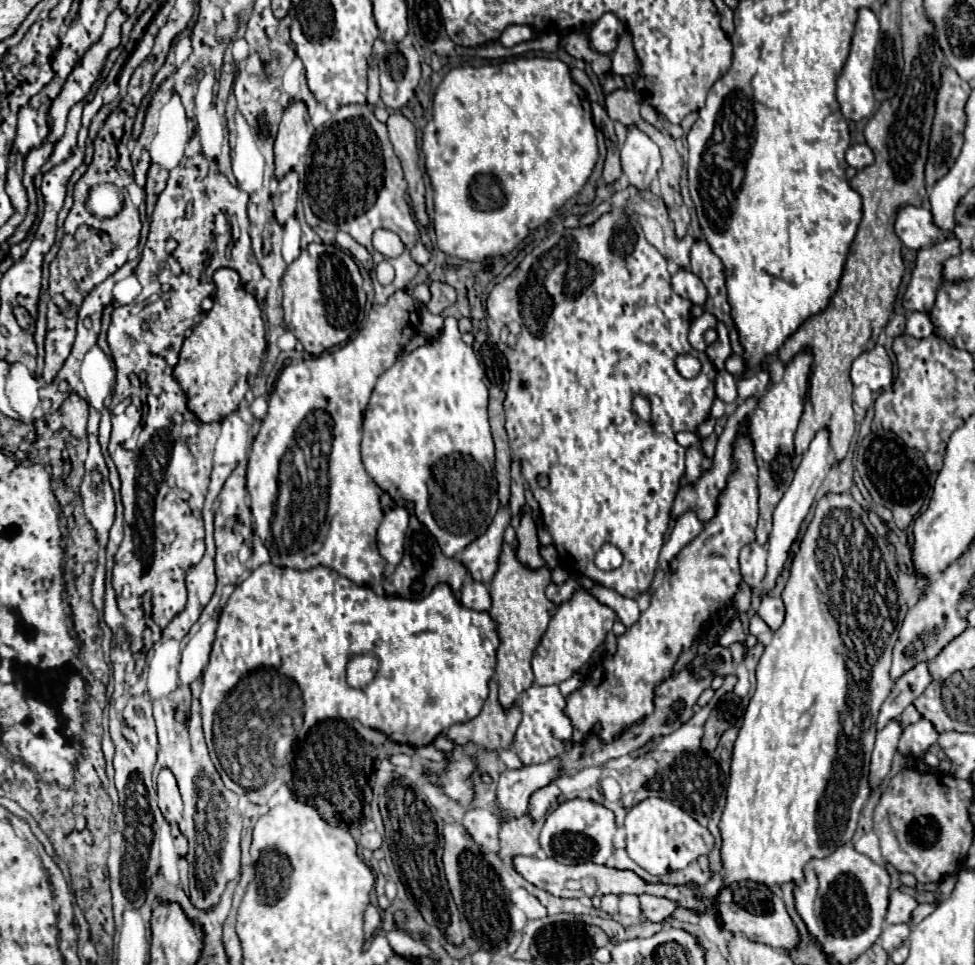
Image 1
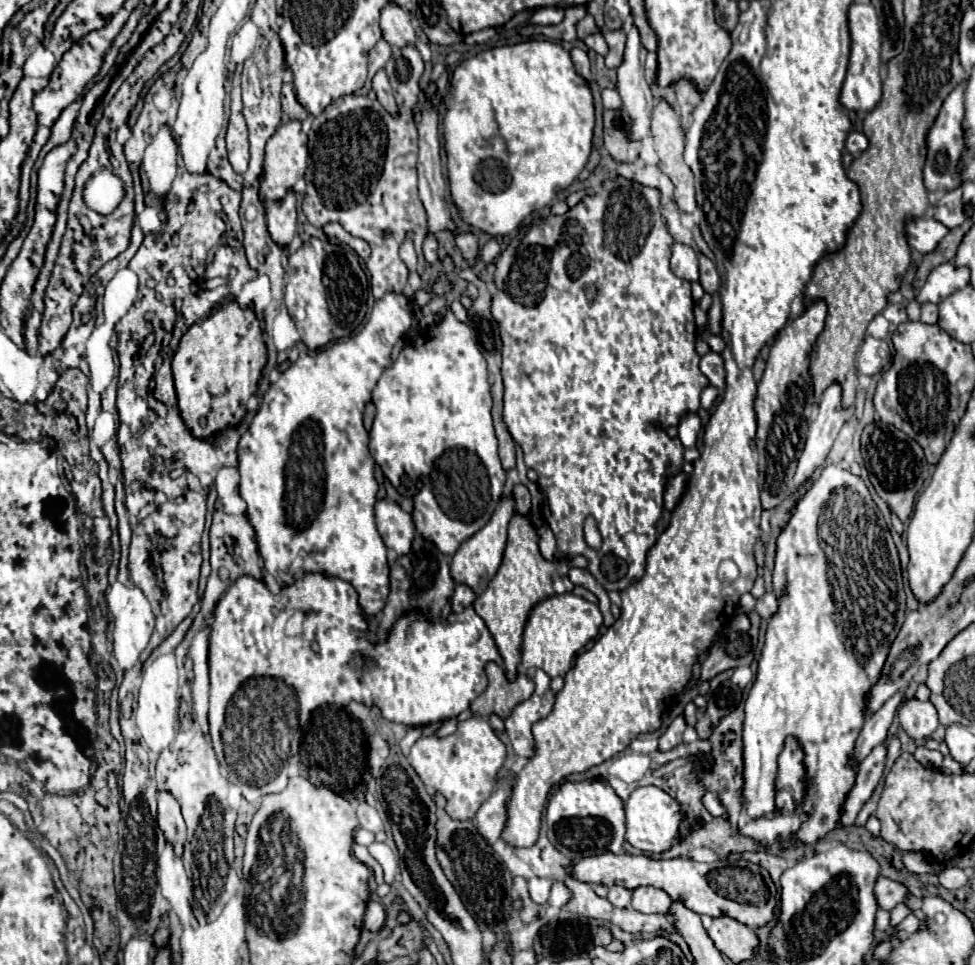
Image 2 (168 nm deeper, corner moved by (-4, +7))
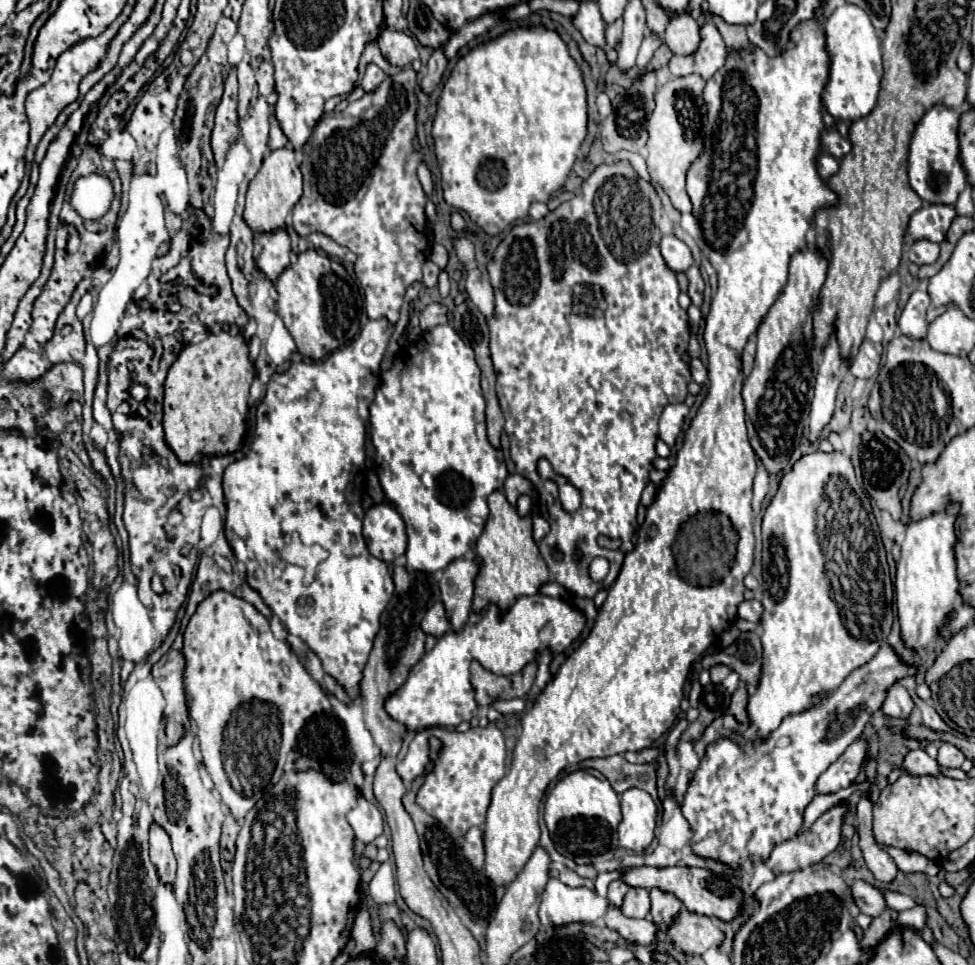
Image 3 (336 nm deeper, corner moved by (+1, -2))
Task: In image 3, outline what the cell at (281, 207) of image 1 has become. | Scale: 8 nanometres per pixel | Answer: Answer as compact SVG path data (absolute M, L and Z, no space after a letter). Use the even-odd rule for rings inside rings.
M286 227L270 233L256 233L254 259L260 271L264 271L270 281L276 281L276 277L290 265L290 237Z

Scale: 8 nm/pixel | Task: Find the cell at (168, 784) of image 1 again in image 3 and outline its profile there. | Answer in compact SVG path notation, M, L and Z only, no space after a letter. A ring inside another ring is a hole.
M160 825L150 827L150 859L158 869L158 875L164 883L174 883L176 875L176 857L172 851L172 841Z

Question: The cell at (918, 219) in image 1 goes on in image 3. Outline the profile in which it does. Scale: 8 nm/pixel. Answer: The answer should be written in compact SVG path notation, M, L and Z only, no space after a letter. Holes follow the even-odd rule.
M918 239L906 251L908 259L916 265L932 265L938 259L938 253L940 253L940 247L932 241L926 241L926 239Z

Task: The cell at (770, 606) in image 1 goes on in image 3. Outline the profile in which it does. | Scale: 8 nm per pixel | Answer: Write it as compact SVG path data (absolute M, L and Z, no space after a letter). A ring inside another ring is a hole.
M752 599L752 601L742 601L738 605L738 617L740 619L746 619L746 621L752 621L752 623L758 623L760 621L760 615L764 613L764 607L758 599Z

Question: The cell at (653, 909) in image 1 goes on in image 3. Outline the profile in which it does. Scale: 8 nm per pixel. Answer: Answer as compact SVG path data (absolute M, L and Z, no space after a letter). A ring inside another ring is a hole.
M630 889L620 911L632 919L644 919L650 911L650 893L646 889Z

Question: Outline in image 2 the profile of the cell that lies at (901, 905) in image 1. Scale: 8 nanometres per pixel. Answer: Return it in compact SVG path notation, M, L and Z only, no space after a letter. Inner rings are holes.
M877 876L875 880L875 898L879 908L883 910L891 910L895 904L905 900L905 892L907 888L895 880L889 880L885 876Z

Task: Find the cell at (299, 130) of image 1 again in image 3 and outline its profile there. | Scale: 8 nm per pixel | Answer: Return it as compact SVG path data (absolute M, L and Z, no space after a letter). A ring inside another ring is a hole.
M282 147L270 151L256 177L250 181L246 193L244 219L254 231L274 231L286 223L290 209L298 203L300 197L302 197L302 173L300 173L300 165L296 163L294 149Z

